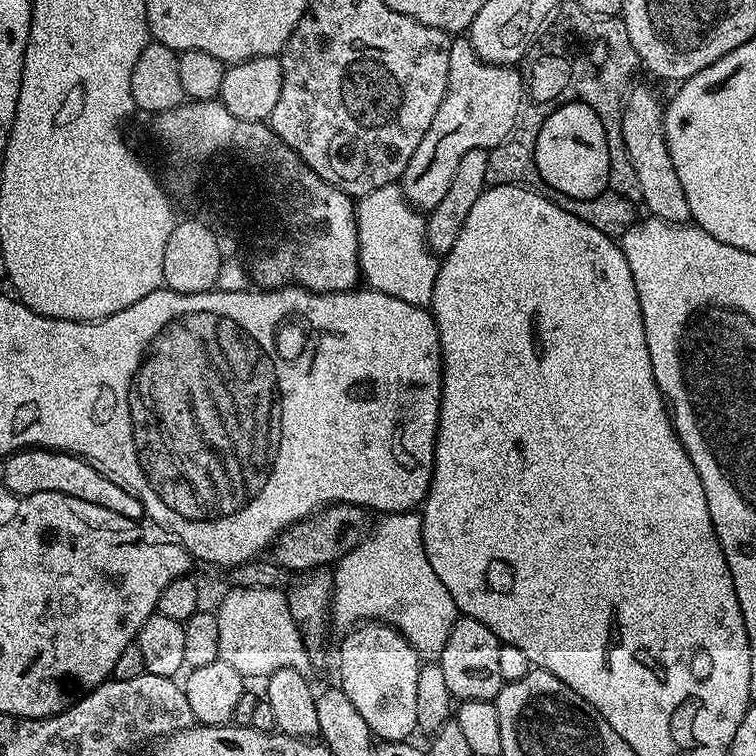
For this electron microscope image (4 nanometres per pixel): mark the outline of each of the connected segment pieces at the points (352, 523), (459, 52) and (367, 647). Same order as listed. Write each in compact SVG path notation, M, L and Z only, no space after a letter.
M334 504L321 507L305 520L284 529L270 545L270 559L289 573L303 574L313 568L335 565L344 555L363 542L370 531L369 513L358 504Z
M456 38L450 46L450 74L448 89L442 98L442 106L438 106L438 114L434 114L434 122L430 122L430 130L418 142L418 150L414 150L414 158L406 166L404 175L398 183L404 190L404 198L413 208L421 213L431 212L438 202L450 190L450 182L454 178L454 170L458 170L458 162L462 162L462 154L470 154L470 150L496 150L513 135L520 118L520 107L523 106L524 78L515 67L506 64L487 64L480 60L467 38Z
M364 622L359 626L353 627L347 633L348 636L340 644L340 680L338 686L346 694L346 698L350 698L350 702L358 710L358 714L362 714L362 718L366 721L366 726L370 726L373 737L377 741L407 741L411 732L417 731L416 723L418 722L417 699L418 699L418 670L422 663L422 658L410 646L410 642L400 633L397 628L391 628L389 624L379 622Z

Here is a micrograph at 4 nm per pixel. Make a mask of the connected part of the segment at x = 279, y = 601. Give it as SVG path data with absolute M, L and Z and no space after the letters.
M231 587L216 606L220 660L229 663L246 680L267 679L279 669L293 668L311 679L314 666L303 633L290 612L287 593L270 587Z

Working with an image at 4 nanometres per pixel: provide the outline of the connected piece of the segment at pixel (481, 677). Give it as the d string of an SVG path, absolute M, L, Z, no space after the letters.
M467 618L457 619L450 638L446 638L446 646L438 657L438 662L442 666L442 674L446 677L446 686L450 690L453 701L495 701L496 695L500 693L506 683L498 667L500 645L500 639L482 622Z

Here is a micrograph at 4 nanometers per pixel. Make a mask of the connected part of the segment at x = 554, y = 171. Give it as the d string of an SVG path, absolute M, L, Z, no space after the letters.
M590 106L563 108L552 116L538 135L534 158L545 189L552 188L578 199L594 199L609 191L610 154L606 130Z

